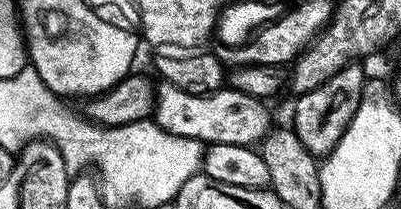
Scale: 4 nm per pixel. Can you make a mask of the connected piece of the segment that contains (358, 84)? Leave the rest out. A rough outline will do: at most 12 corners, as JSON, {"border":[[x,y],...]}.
{"border":[[362,65],[294,99],[293,129],[316,156],[337,148],[361,104]]}

